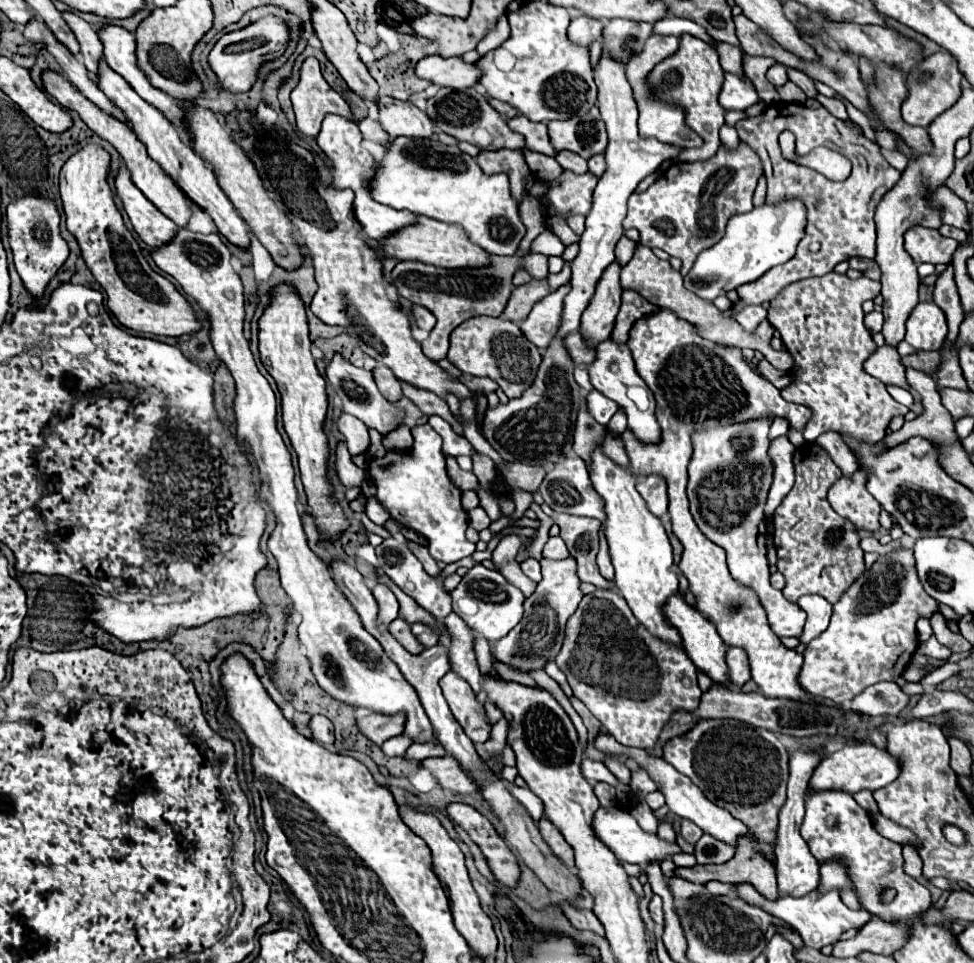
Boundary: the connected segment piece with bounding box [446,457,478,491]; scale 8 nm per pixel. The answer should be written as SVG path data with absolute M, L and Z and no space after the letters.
M446 457L446 468L452 482L462 491L478 488L478 478L474 478L474 472L460 469L456 458Z

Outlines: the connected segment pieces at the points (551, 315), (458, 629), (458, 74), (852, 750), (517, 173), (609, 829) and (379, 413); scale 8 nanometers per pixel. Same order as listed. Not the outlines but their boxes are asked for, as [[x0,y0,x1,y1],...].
[[520,282,570,346],[446,614,482,688],[414,56,480,90],[808,744,900,794],[476,150,532,202],[594,808,680,864],[326,354,404,434]]

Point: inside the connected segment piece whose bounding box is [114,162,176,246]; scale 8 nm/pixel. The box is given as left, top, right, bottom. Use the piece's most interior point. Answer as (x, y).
(149, 223)

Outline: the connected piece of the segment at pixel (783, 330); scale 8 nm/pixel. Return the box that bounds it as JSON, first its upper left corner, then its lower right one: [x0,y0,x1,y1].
[768,272,909,422]

